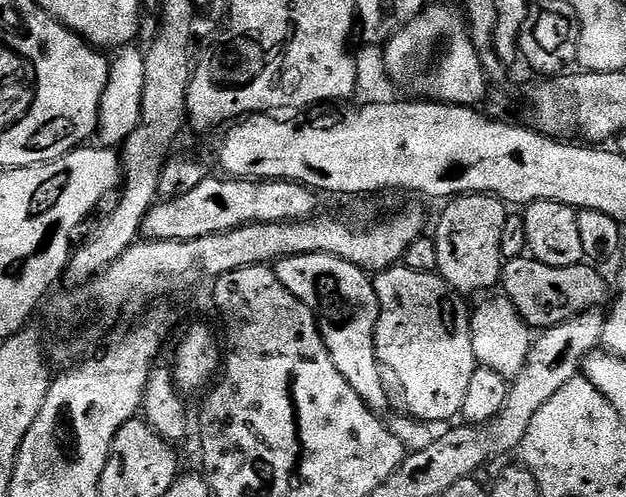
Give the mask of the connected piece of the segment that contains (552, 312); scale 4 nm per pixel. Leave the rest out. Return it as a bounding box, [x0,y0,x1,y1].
[501,255,609,330]

